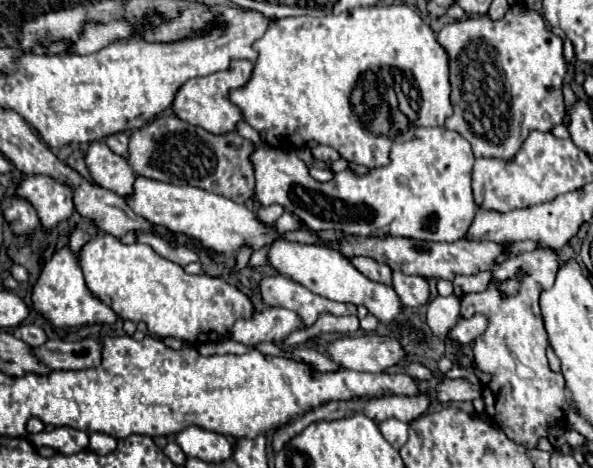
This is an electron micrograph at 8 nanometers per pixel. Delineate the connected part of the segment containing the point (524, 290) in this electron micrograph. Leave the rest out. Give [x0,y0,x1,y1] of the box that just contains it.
[460,249,570,447]

